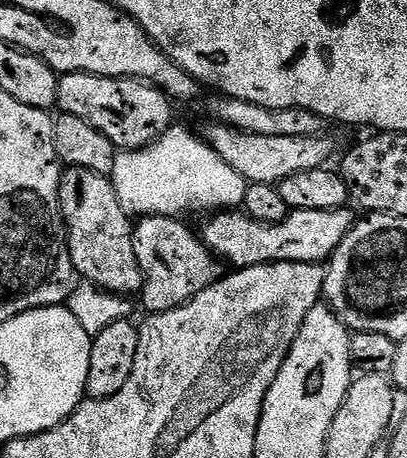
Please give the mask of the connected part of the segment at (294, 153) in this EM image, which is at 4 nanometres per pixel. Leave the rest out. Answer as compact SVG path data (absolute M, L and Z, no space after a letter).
M209 121L209 126L202 130L204 143L230 168L238 172L248 184L266 184L276 186L286 176L294 176L298 172L310 172L327 167L336 150L336 142L327 138L327 133L307 134L306 136L274 136L273 134L255 134L240 130L236 126L228 126L224 122Z

